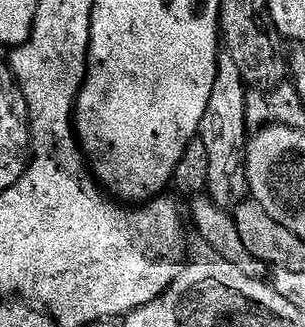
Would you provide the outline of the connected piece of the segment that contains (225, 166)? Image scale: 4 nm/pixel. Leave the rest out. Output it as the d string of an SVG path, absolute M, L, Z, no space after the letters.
M222 52L217 59L217 78L211 91L211 103L207 115L201 120L199 139L207 147L211 166L208 196L217 205L236 207L250 196L247 157L251 122L247 119L247 84L240 74L239 66L228 52Z

